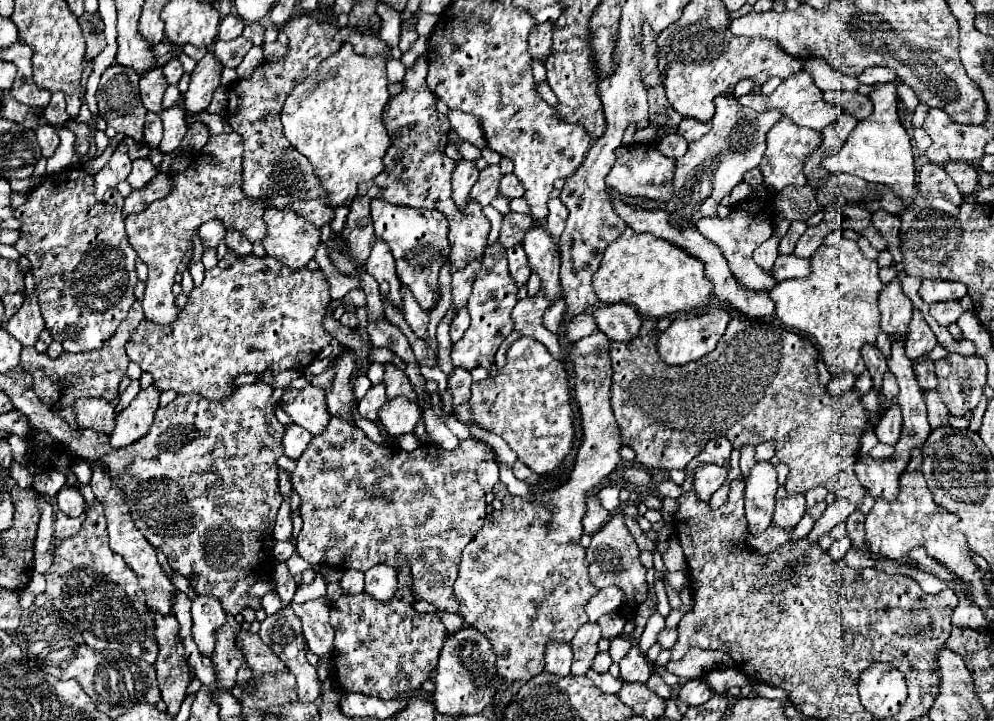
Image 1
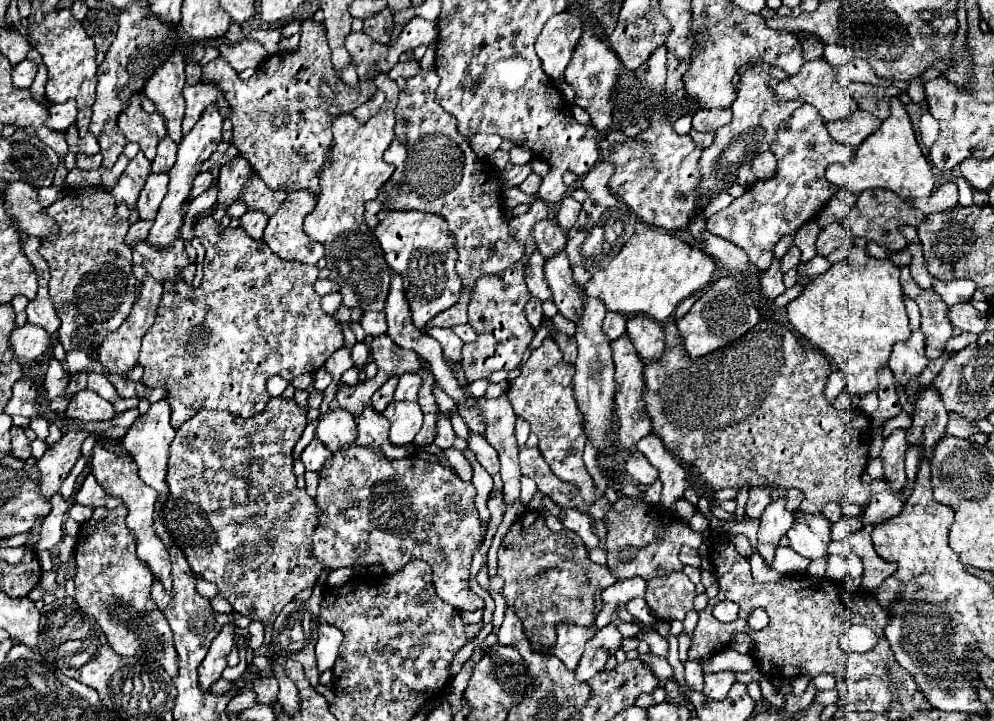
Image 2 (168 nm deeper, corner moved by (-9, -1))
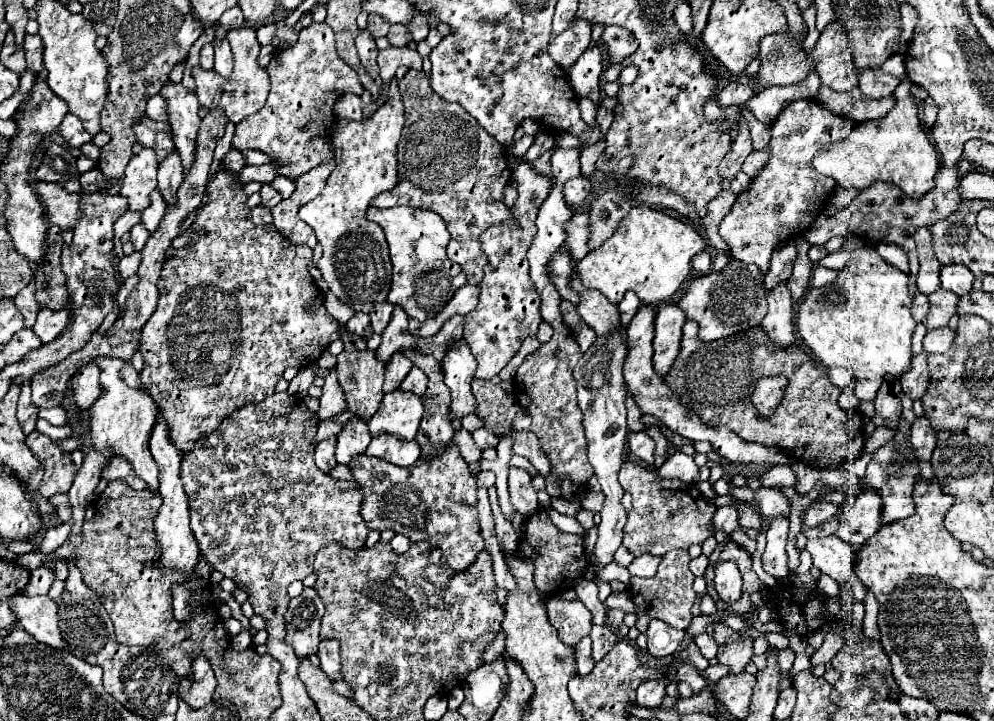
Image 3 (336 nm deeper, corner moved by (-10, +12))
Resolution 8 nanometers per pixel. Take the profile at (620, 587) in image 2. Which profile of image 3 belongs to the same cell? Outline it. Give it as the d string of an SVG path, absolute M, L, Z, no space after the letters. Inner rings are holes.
M643 554L643 556L637 556L629 566L629 574L631 576L641 576L641 578L653 578L657 566L659 566L661 558L657 556L651 556L651 554Z

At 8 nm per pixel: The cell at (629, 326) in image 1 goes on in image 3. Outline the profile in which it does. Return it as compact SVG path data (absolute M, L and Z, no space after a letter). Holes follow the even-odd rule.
M661 304L657 306L657 314L653 320L655 338L653 338L653 364L659 376L665 376L671 368L677 352L679 352L679 338L681 326L685 322L683 310L675 304Z

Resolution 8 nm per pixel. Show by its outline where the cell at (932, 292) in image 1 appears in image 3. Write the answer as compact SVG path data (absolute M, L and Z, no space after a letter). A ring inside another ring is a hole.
M951 264L941 268L941 288L955 292L957 296L965 296L973 288L973 272L963 264Z

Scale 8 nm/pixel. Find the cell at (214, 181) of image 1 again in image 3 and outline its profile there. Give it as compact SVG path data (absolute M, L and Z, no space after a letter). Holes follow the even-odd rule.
M133 252L131 256L125 256L119 260L119 270L121 270L121 276L123 280L131 274L137 272L137 266L139 266L139 258L141 258L141 252Z

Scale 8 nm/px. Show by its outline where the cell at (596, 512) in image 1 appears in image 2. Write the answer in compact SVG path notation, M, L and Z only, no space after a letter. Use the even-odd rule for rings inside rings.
M564 509L562 523L564 523L564 527L574 531L587 548L591 549L599 546L599 537L594 535L594 531L590 527L590 515L584 515L576 509Z

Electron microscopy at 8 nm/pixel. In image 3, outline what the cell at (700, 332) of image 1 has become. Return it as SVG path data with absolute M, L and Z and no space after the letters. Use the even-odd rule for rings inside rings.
M731 258L721 272L711 272L709 276L693 280L689 290L681 298L679 308L687 318L699 324L699 338L703 338L703 342L711 342L761 324L767 312L765 294L767 292L763 286L761 270L755 264Z

